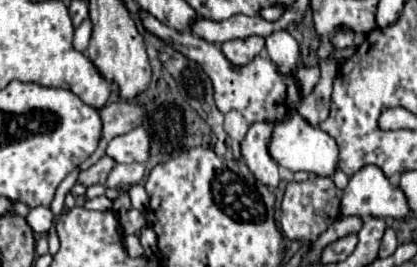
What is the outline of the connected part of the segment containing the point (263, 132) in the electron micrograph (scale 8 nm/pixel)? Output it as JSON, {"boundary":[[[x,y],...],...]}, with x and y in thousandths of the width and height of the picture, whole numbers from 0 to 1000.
{"boundary":[[[607,461],[578,528],[578,581],[602,633],[607,663],[640,693],[645,708],[659,708],[669,693],[669,618],[650,596],[640,543],[650,513],[650,468],[645,461]]]}

